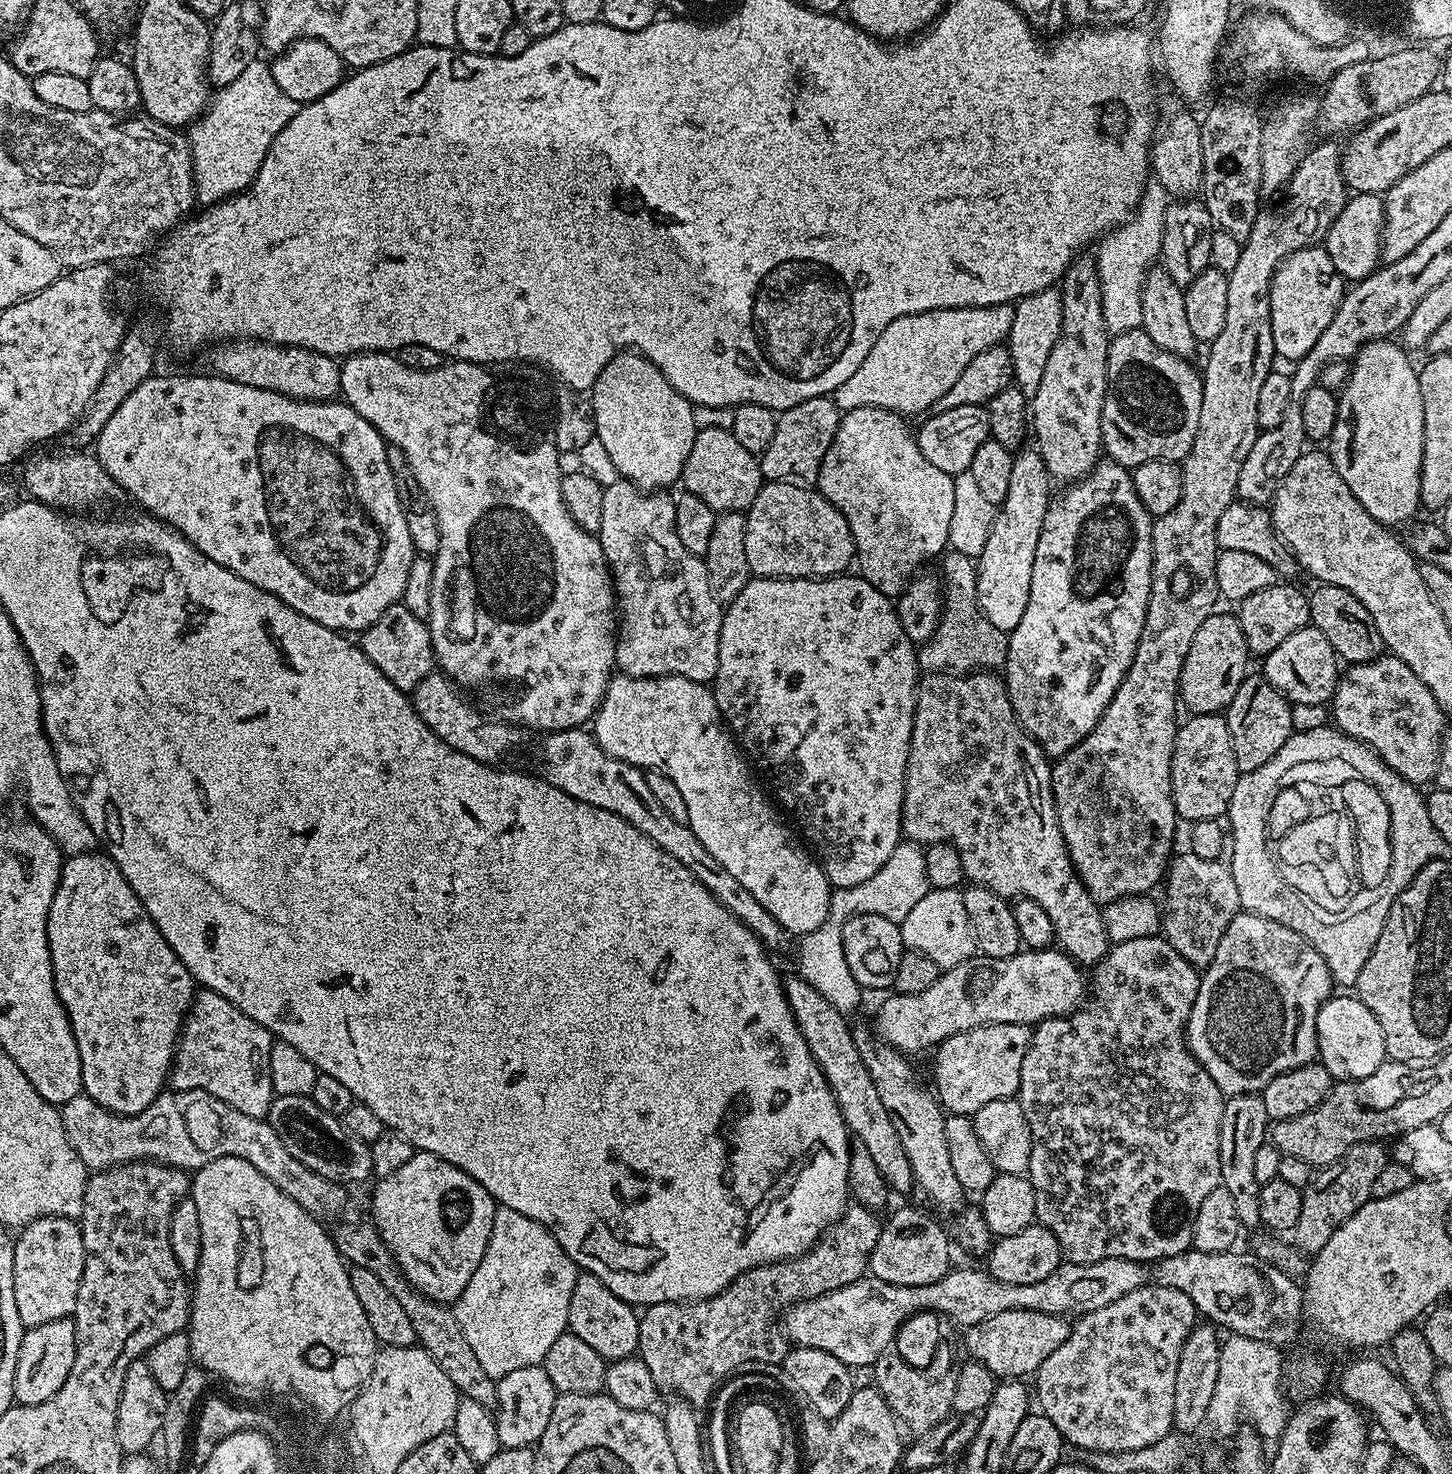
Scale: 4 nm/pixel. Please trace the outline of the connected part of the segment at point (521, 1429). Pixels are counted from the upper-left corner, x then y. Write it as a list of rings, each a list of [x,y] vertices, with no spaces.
[[[538,1364],[522,1366],[522,1370],[510,1370],[510,1374],[496,1380],[496,1406],[494,1419],[501,1448],[532,1448],[540,1443],[546,1426],[550,1426],[550,1414],[554,1414],[557,1398],[550,1374]]]

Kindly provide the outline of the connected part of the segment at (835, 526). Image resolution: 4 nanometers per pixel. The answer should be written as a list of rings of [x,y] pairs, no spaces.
[[[777,480],[761,483],[746,513],[746,562],[756,578],[795,578],[797,576],[839,576],[853,567],[856,547],[846,518],[819,491],[783,484]]]

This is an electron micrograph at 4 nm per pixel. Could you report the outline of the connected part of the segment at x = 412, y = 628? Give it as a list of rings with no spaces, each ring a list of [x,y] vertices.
[[[402,602],[391,604],[359,637],[360,648],[394,682],[394,686],[401,692],[408,694],[434,670],[434,657],[432,655],[432,639],[427,623],[421,617],[410,614]]]

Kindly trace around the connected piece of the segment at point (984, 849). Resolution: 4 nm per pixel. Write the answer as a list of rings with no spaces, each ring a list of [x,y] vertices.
[[[992,670],[969,671],[967,674],[928,674],[919,681],[916,690],[916,713],[912,727],[912,745],[908,751],[906,774],[904,775],[904,801],[902,802],[902,818],[900,831],[905,841],[921,846],[946,842],[953,844],[958,850],[958,858],[962,860],[965,881],[986,886],[986,890],[994,890],[994,894],[1005,898],[1023,898],[1038,902],[1042,910],[1054,922],[1056,931],[1055,943],[1067,956],[1072,957],[1077,965],[1094,966],[1106,955],[1110,947],[1108,935],[1104,933],[1104,914],[1101,905],[1086,890],[1076,873],[1076,867],[1068,853],[1066,842],[1062,838],[1062,830],[1056,817],[1056,803],[1052,797],[1052,764],[1045,756],[1039,744],[1024,731],[1024,727],[1016,721],[1012,703],[1008,697],[1008,688],[1004,684],[1003,675]]]

